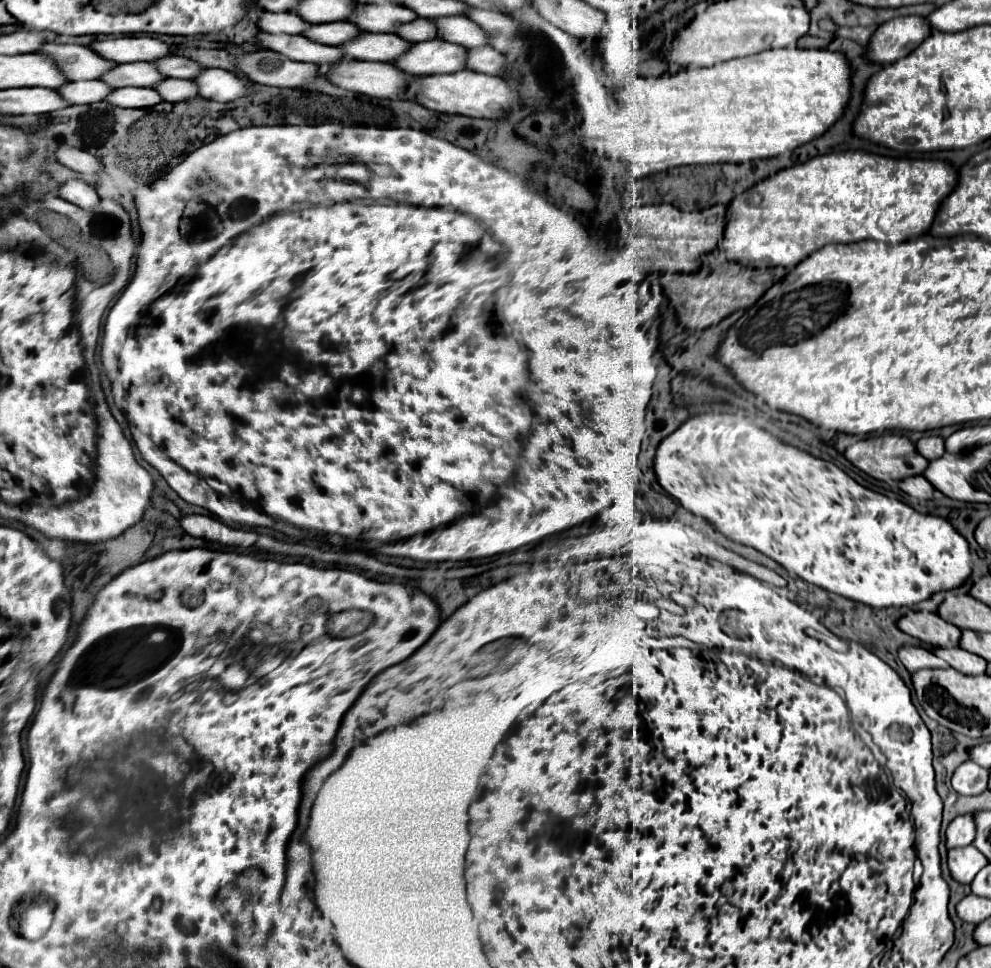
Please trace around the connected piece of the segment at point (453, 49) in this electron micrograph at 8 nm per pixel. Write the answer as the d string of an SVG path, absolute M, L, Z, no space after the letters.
M431 39L427 43L413 43L411 51L407 51L403 59L395 59L393 65L409 75L455 73L465 69L465 57L465 47L443 39Z

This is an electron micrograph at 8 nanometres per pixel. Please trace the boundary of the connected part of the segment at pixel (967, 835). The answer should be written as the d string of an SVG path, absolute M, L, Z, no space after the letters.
M971 815L955 817L945 831L945 847L947 849L971 845L973 839L975 839L975 823L973 823Z

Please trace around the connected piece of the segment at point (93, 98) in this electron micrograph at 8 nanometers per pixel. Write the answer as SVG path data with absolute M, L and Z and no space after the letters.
M99 79L95 81L73 81L67 83L67 87L57 89L63 99L67 99L69 105L83 105L83 103L97 103L103 101L105 95L111 91L111 87Z

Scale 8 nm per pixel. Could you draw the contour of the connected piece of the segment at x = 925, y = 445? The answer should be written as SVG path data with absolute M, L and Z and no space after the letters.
M923 437L923 439L917 441L917 451L919 451L927 461L939 459L939 457L945 453L943 439L941 439L941 437Z

